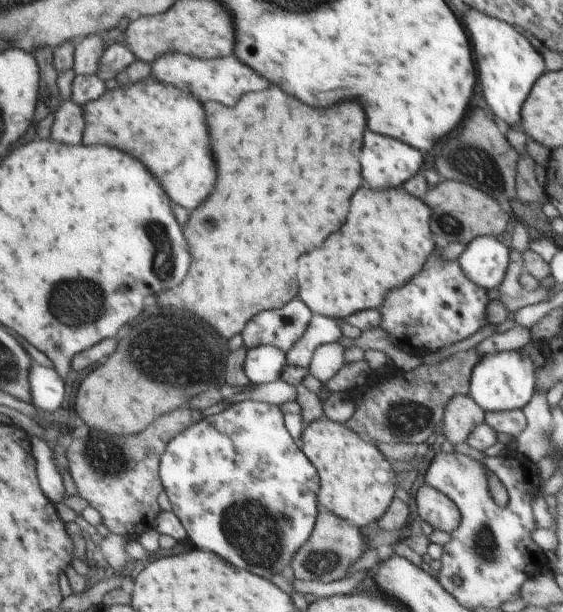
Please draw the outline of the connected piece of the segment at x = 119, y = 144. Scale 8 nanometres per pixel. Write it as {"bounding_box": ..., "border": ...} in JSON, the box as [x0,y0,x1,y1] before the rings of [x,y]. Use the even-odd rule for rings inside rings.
{"bounding_box":[83,53,269,209],"border":[[[165,53],[151,64],[152,77],[133,83],[127,87],[120,87],[106,92],[98,99],[83,106],[83,119],[85,128],[83,131],[83,143],[103,143],[113,145],[121,151],[133,153],[139,161],[143,161],[163,183],[165,195],[169,199],[179,203],[185,209],[195,209],[209,197],[209,193],[215,189],[215,161],[209,145],[209,131],[207,131],[207,119],[203,111],[202,103],[216,101],[219,104],[233,107],[243,93],[249,91],[263,91],[269,87],[269,81],[263,79],[259,73],[255,73],[251,67],[241,63],[234,54],[227,57],[205,59],[189,57],[183,53]]]}

